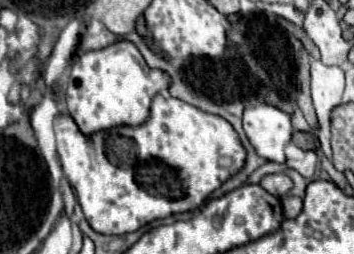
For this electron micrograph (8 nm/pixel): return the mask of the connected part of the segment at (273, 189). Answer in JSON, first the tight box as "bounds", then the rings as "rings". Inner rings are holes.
{"bounds":[261,174,293,198],"rings":[[[271,174],[271,176],[265,176],[263,180],[261,180],[261,186],[269,192],[269,194],[273,194],[273,196],[277,196],[277,198],[281,198],[281,196],[285,196],[285,194],[289,194],[289,190],[293,188],[293,180],[287,176],[287,174]]]}

